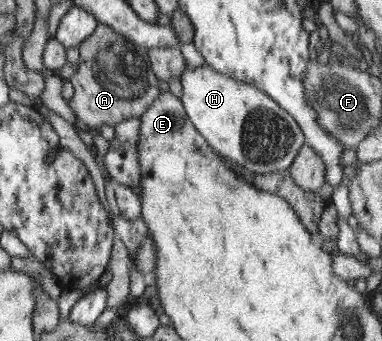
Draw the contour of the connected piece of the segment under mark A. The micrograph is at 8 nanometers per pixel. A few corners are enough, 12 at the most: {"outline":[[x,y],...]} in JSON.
{"outline":[[104,24],[78,47],[67,102],[91,132],[159,97],[146,47]]}

